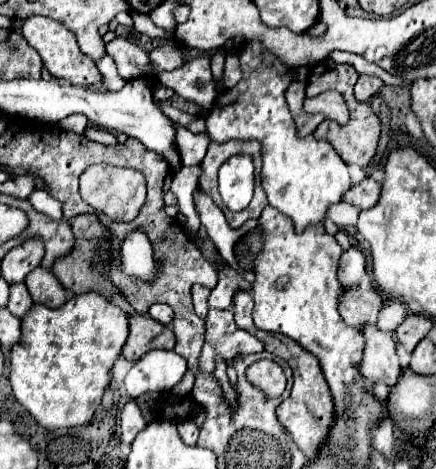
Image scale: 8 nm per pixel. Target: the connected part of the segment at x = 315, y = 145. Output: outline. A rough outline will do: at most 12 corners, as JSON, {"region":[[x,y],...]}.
{"region":[[259,40],[205,118],[263,146],[261,186],[301,232],[349,190],[327,140],[297,136],[293,68]]}

